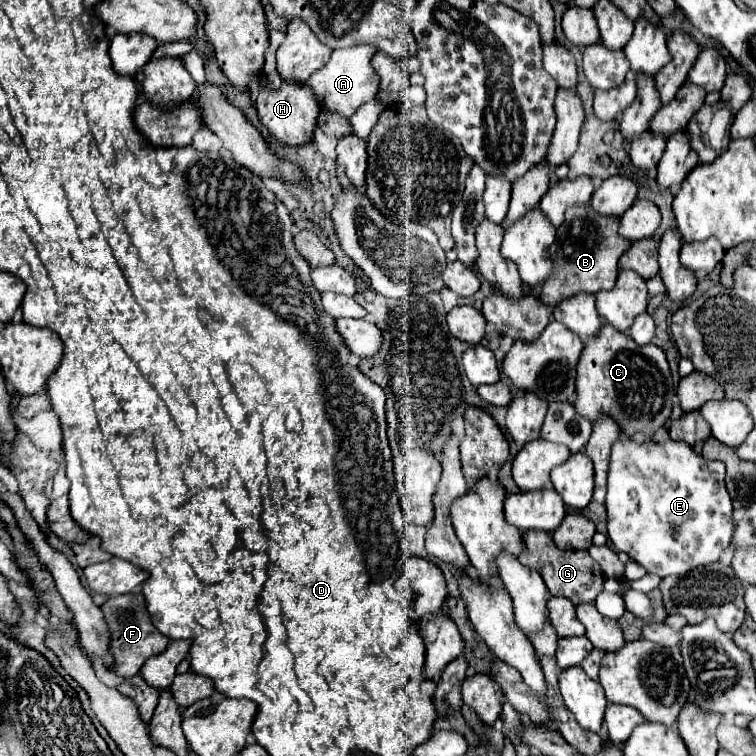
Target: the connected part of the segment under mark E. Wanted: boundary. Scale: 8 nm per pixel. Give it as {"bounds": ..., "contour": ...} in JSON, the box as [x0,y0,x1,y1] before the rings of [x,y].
{"bounds":[606,434,734,578],"contour":[[[622,434],[612,446],[606,494],[606,526],[614,548],[626,552],[634,562],[644,566],[646,572],[658,574],[660,578],[686,574],[692,568],[720,560],[720,554],[730,546],[734,532],[732,500],[724,484],[724,472],[722,462],[704,458],[682,440],[638,442]]]}

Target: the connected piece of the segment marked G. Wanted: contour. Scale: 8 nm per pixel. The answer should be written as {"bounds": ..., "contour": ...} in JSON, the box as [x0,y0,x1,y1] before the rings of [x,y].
{"bounds":[518,530,604,604],"contour":[[[526,530],[522,534],[524,540],[524,552],[518,556],[518,560],[540,572],[542,580],[548,586],[548,592],[552,596],[564,596],[568,598],[572,604],[580,604],[580,602],[594,602],[596,596],[602,592],[602,584],[604,584],[604,574],[600,570],[600,566],[590,558],[590,554],[586,550],[580,552],[568,552],[568,550],[560,550],[550,534],[542,532],[542,530]]]}

